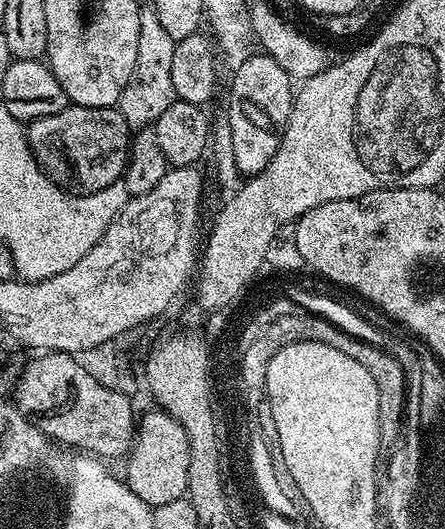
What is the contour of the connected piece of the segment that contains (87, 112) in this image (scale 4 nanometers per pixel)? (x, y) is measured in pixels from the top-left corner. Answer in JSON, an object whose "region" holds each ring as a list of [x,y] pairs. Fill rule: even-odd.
{"region":[[[67,105],[51,117],[32,120],[31,146],[38,163],[54,183],[77,193],[107,189],[125,174],[131,146],[131,130],[117,107]]]}

